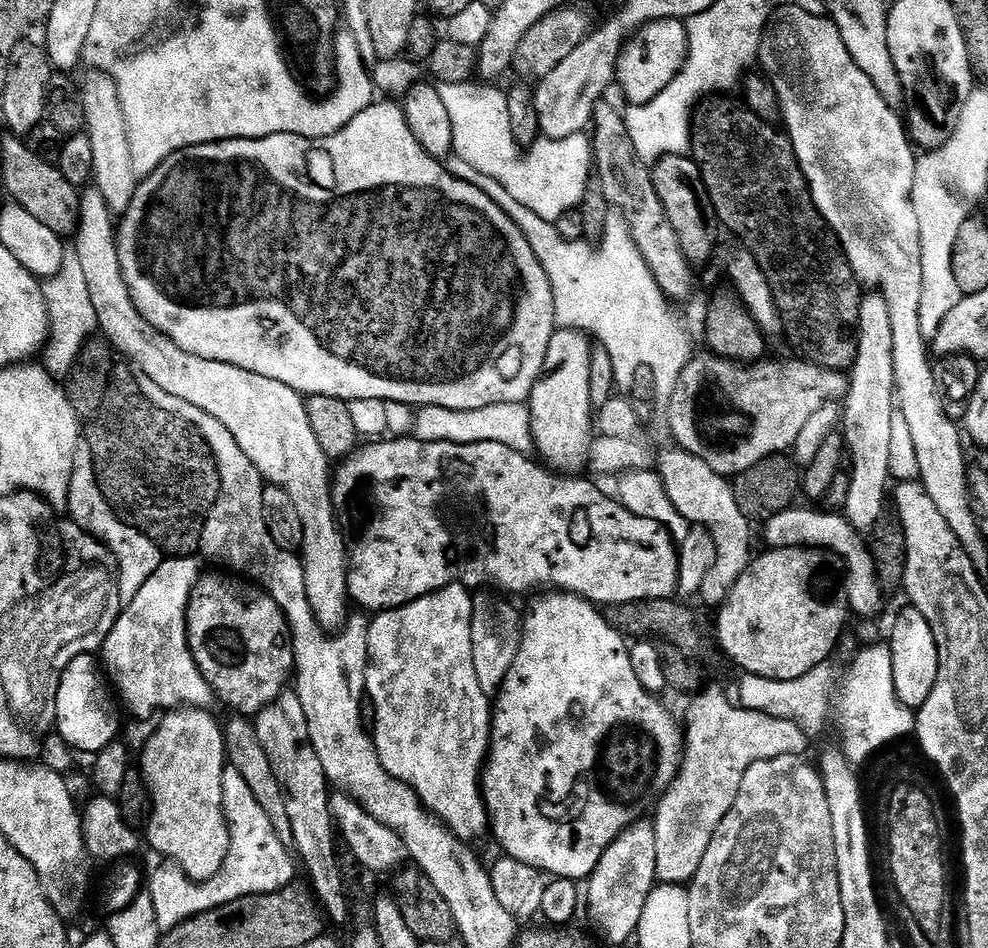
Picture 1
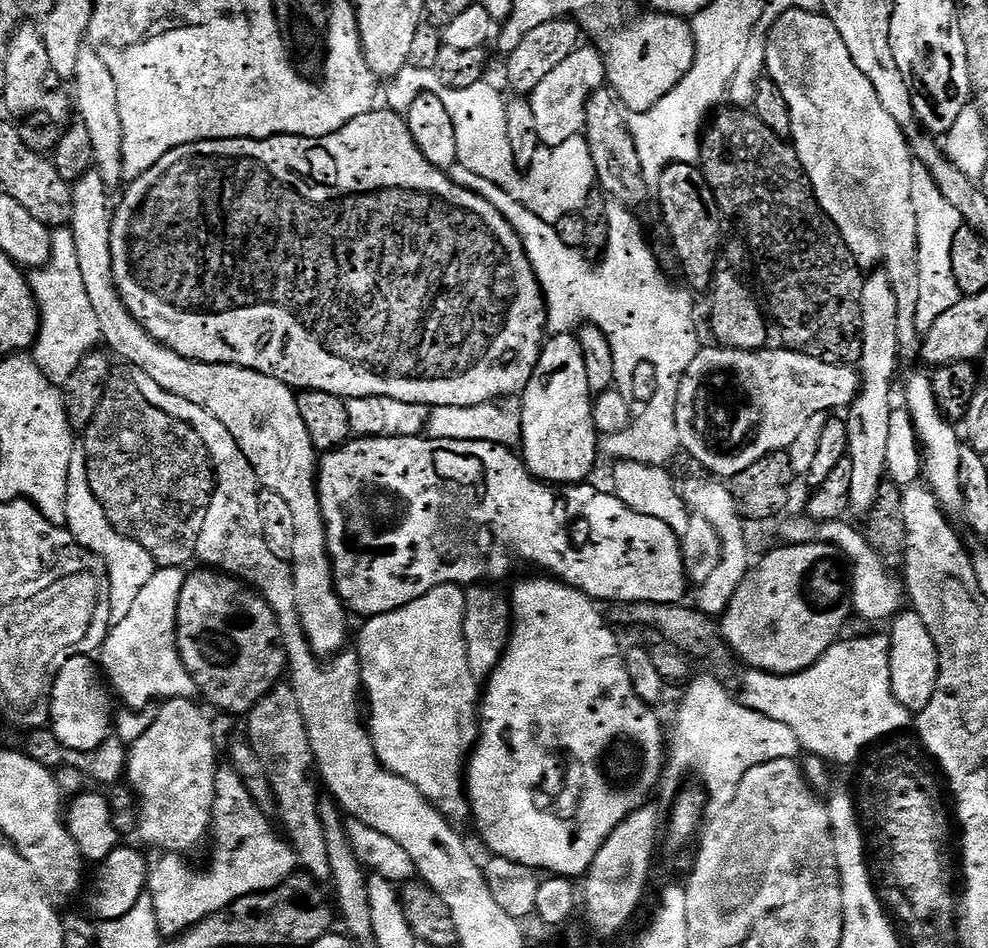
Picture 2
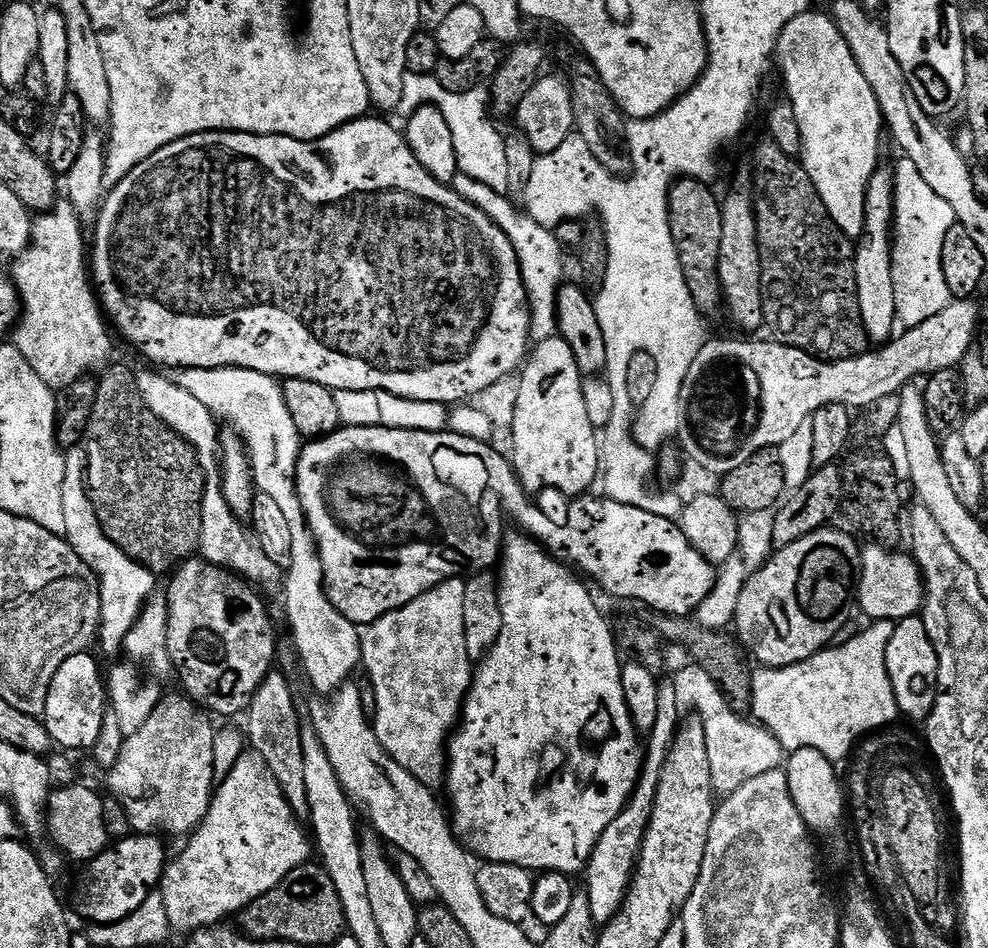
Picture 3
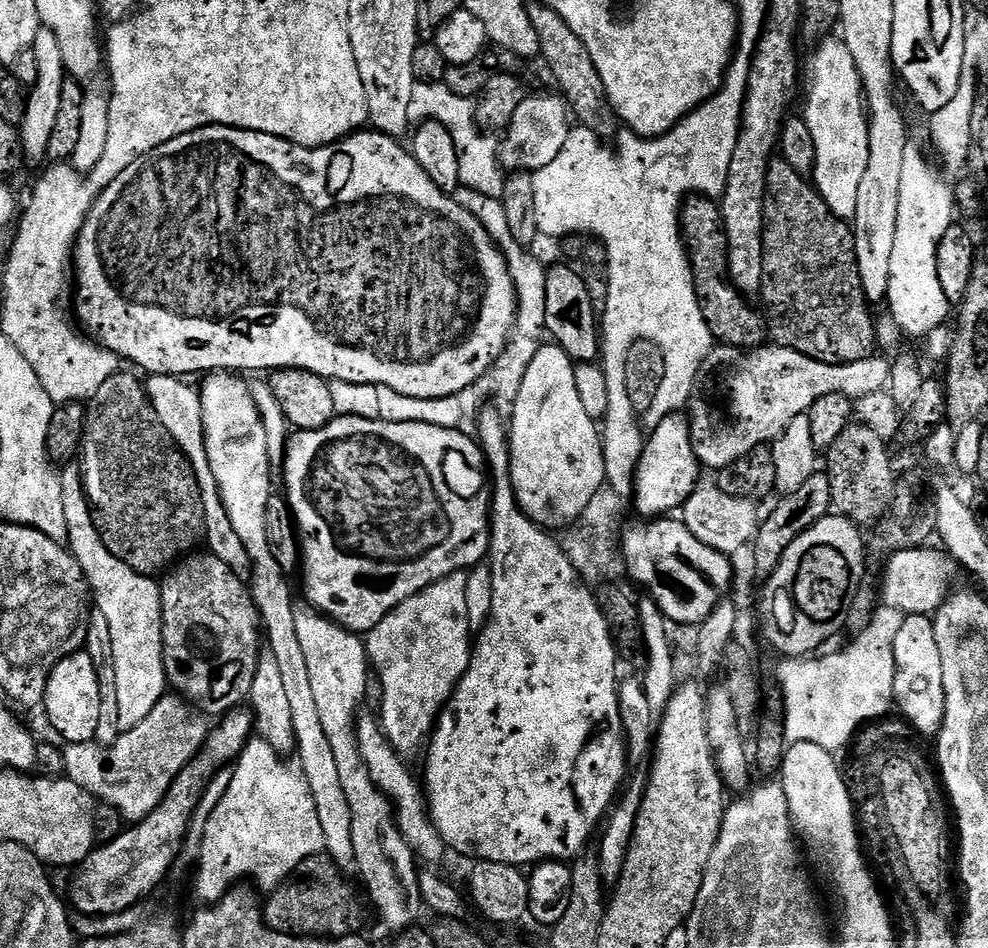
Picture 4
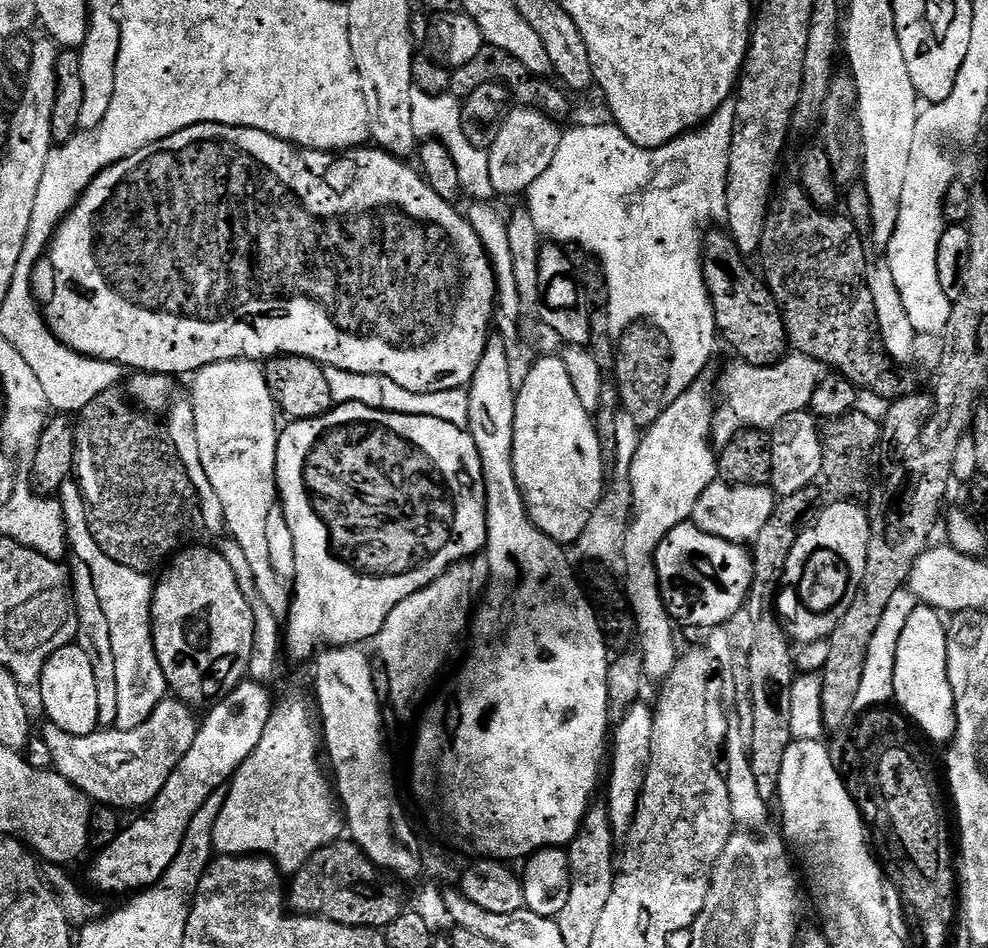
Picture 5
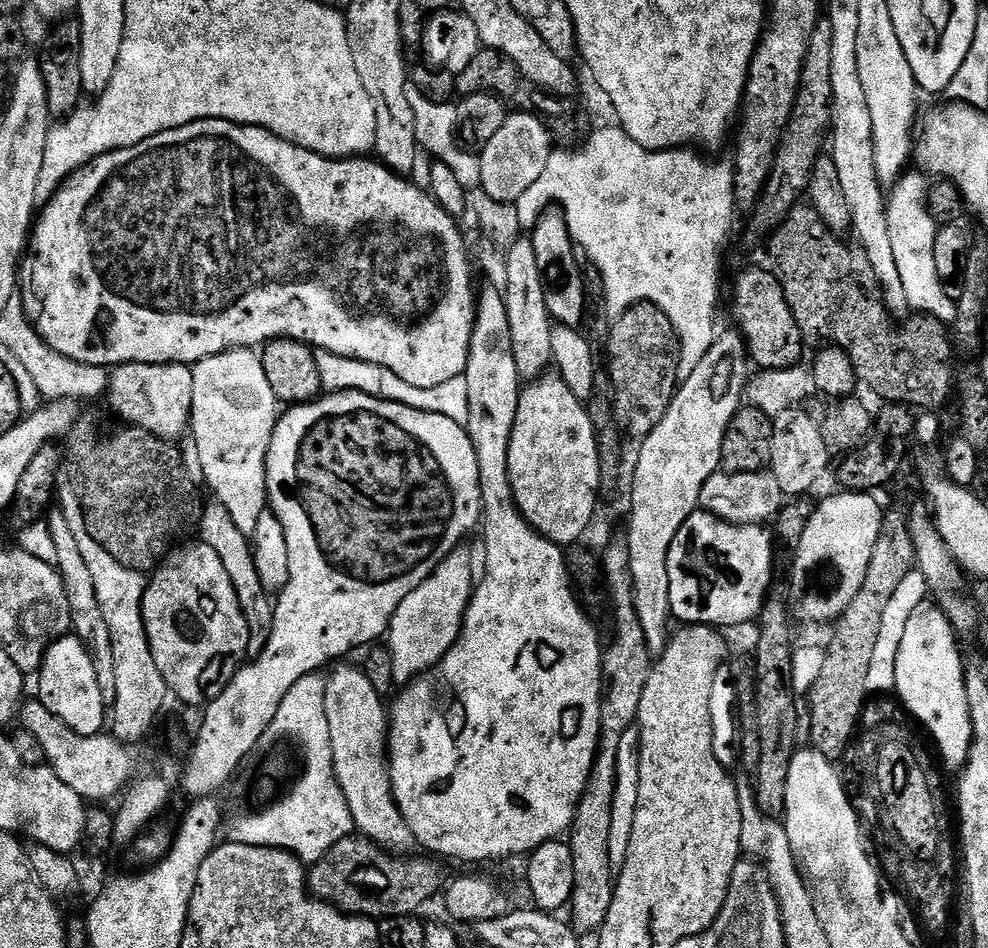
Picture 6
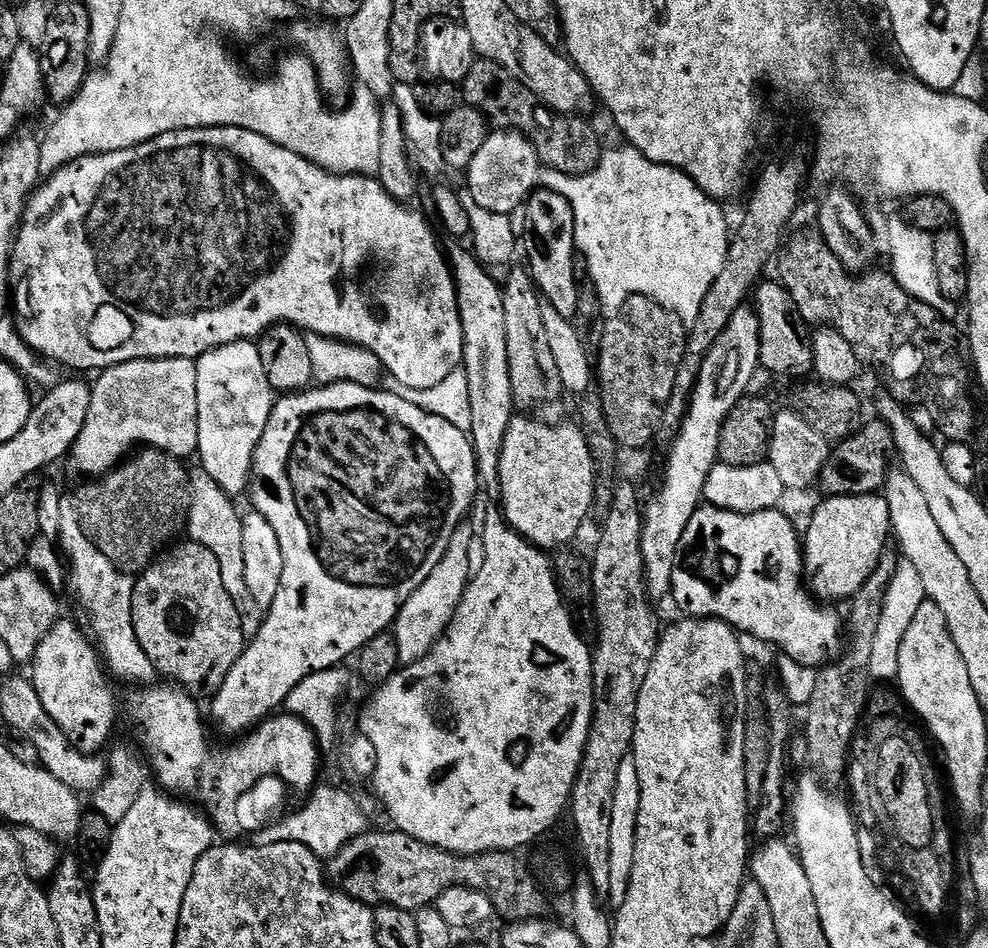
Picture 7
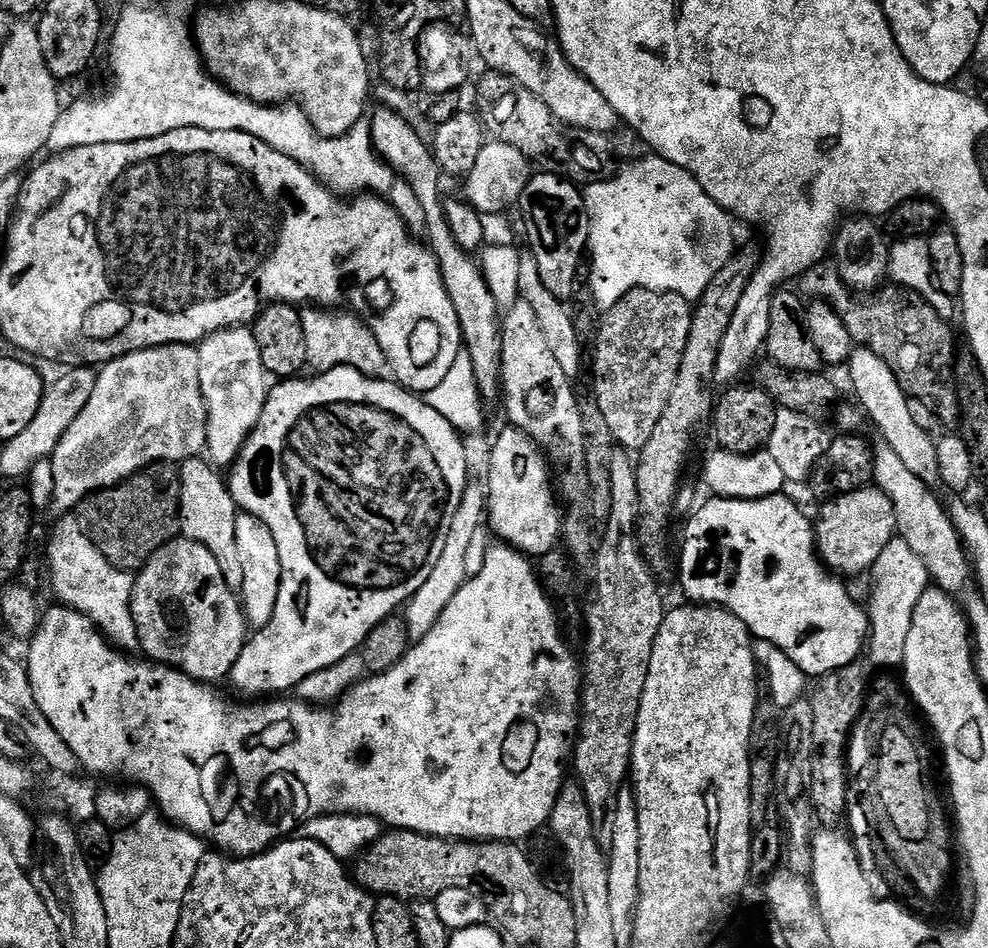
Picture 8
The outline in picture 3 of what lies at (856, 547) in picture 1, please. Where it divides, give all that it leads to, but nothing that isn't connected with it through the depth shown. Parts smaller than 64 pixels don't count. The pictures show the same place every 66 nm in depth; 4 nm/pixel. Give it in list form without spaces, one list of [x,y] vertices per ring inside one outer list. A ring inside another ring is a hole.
[[[871,542],[863,545],[860,554],[858,577],[858,608],[875,622],[891,620],[899,622],[908,616],[917,615],[924,607],[924,582],[920,567],[911,555],[900,550],[889,550]]]

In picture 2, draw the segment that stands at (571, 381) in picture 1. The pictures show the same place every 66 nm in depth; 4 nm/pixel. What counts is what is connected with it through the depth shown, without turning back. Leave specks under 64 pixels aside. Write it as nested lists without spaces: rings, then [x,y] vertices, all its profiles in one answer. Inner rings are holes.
[[[549,335],[547,339],[545,339],[544,346],[540,350],[540,357],[536,363],[534,374],[530,378],[530,382],[524,387],[522,399],[524,399],[524,409],[520,412],[520,436],[524,439],[524,452],[522,451],[524,465],[532,471],[533,476],[535,476],[537,480],[543,480],[552,486],[557,486],[556,484],[572,484],[568,486],[576,486],[579,480],[586,479],[587,476],[591,474],[592,467],[596,464],[596,458],[598,459],[598,433],[594,426],[594,418],[592,417],[594,393],[588,389],[588,383],[586,382],[586,362],[582,358],[580,341],[575,335]]]

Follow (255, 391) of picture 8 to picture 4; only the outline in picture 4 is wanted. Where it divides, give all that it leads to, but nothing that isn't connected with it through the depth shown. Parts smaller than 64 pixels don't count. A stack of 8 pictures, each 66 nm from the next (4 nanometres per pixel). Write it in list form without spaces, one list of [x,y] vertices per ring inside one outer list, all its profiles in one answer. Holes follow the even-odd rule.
[[[214,372],[205,375],[203,380],[204,385],[199,385],[198,391],[202,402],[206,458],[210,458],[210,470],[214,470],[214,482],[218,482],[222,506],[230,518],[230,526],[234,526],[234,534],[238,534],[238,538],[242,540],[242,546],[250,561],[252,601],[260,611],[262,628],[266,633],[266,646],[274,650],[274,659],[278,662],[282,683],[290,701],[290,714],[294,717],[296,735],[294,752],[295,755],[300,755],[300,768],[304,771],[303,781],[310,786],[314,795],[325,853],[342,870],[346,870],[355,865],[350,806],[346,800],[346,792],[342,789],[338,766],[334,763],[334,750],[330,750],[326,730],[322,730],[322,718],[318,718],[318,706],[314,703],[314,689],[310,686],[306,657],[302,655],[302,646],[298,646],[298,606],[292,602],[289,577],[276,561],[270,532],[268,536],[268,503],[272,500],[274,464],[268,458],[264,423],[249,385],[244,385],[239,375]]]

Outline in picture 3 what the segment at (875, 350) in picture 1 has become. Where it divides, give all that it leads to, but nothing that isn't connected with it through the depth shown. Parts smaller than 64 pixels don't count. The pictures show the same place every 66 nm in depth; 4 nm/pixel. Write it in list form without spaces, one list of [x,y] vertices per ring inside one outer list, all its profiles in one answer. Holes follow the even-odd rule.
[[[878,170],[870,178],[864,207],[864,234],[855,245],[856,285],[858,306],[864,328],[873,345],[883,346],[893,339],[898,328],[895,308],[894,274],[892,273],[892,246],[894,243],[894,213],[896,210],[896,181],[891,171]]]

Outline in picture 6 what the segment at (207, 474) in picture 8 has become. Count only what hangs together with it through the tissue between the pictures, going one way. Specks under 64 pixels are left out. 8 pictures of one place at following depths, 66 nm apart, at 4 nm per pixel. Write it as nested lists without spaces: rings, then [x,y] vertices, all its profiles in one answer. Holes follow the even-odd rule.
[[[209,503],[208,509],[203,509],[202,515],[198,520],[198,529],[200,528],[199,539],[206,546],[214,549],[214,554],[222,558],[222,566],[226,566],[226,574],[230,576],[230,582],[234,586],[234,594],[238,596],[240,609],[246,618],[246,626],[250,630],[250,642],[248,651],[252,654],[259,654],[266,646],[268,635],[272,629],[272,610],[273,601],[269,593],[265,592],[264,584],[260,581],[260,575],[256,569],[256,560],[253,551],[249,548],[247,537],[241,534],[241,531],[234,526],[234,522],[226,510],[220,504]]]

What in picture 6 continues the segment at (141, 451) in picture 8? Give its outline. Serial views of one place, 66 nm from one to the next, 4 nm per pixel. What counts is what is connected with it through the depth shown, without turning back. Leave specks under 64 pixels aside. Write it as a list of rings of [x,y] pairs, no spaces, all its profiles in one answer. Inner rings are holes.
[[[122,364],[111,369],[106,399],[125,425],[176,442],[190,428],[193,390],[192,368],[187,364]]]

